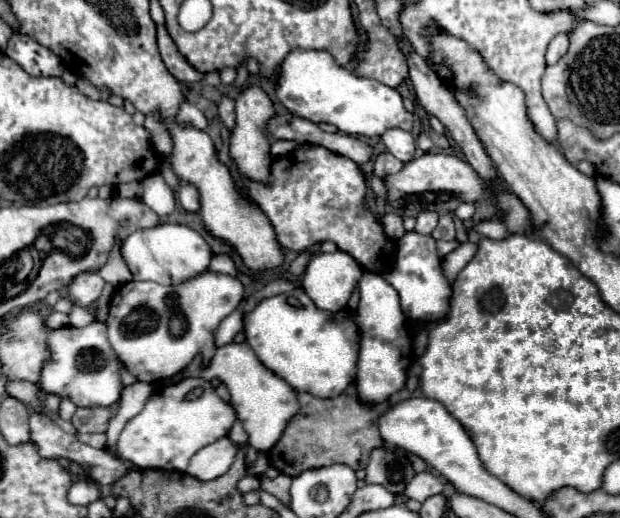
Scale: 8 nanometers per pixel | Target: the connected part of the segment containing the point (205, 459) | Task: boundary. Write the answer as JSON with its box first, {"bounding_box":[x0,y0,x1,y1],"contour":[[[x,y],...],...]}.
{"bounding_box":[186,438,238,480],"contour":[[[220,438],[218,442],[208,444],[202,450],[198,450],[192,456],[186,472],[198,480],[214,480],[228,472],[230,464],[234,462],[236,448],[238,446],[230,442],[228,438]]]}

